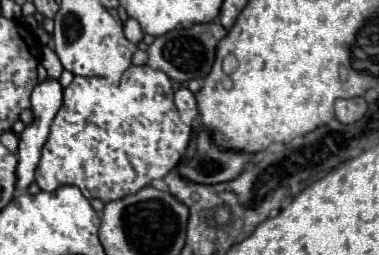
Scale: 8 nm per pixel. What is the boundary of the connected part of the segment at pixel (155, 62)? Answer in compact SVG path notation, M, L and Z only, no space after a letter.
M219 22L195 24L187 30L171 30L163 36L155 38L155 42L149 46L147 64L155 70L165 72L171 80L177 80L177 82L189 82L193 78L203 78L209 74L211 64L215 60L215 46L225 34L227 34L227 30Z

